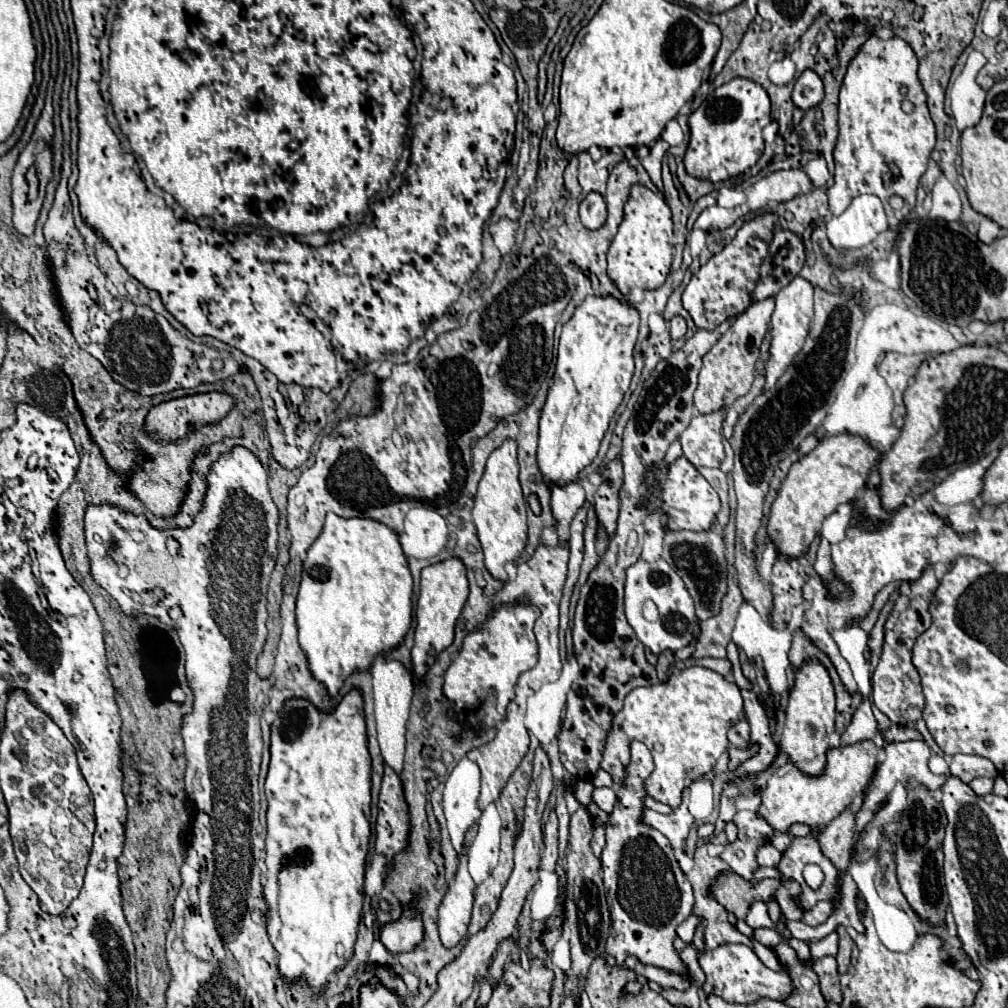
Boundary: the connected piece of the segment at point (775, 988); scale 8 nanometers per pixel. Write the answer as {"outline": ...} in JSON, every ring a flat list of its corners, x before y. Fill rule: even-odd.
{"outline":[[724,944,714,950,704,950,700,956,700,966,706,974,706,982,702,986,702,994,716,994,728,1004,754,1004,760,998,786,1000,792,992,792,978,788,972,772,972,768,970,756,954,742,954,742,944]]}

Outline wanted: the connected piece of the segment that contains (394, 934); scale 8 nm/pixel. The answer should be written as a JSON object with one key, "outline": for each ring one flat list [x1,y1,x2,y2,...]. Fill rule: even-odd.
{"outline":[[416,904,410,910,404,910,398,922,390,922,380,930,380,942,390,952,410,952,424,938,424,928]]}

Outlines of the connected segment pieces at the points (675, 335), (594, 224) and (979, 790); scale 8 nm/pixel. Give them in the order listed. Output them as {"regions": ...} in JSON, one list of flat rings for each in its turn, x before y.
{"regions":[[[674,316,670,320,670,332,672,332,672,340,684,338,684,334,686,334,686,320,682,316]],[[590,192,580,204,580,220,588,230,598,230,606,222,606,202,598,192]],[[974,778,970,784,968,784,978,796,984,796,984,794,990,794,992,788,994,788,994,778]]]}

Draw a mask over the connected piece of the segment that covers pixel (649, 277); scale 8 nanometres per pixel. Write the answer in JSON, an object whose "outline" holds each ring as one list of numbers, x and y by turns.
{"outline":[[632,186,624,220,608,250,608,276,614,286,628,296,634,286,656,290,664,284,672,264,672,214,666,200,646,186]]}

